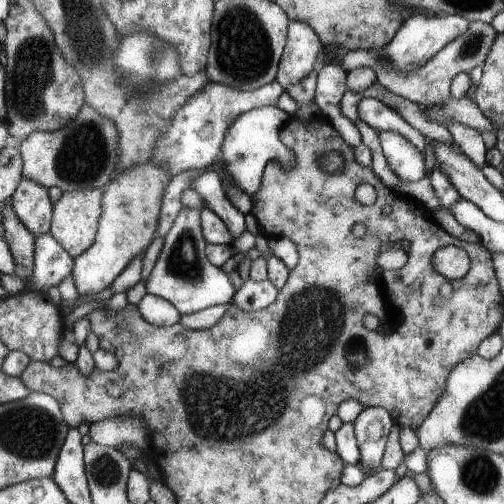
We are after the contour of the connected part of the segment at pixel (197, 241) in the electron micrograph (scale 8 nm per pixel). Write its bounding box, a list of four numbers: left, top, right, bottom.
[145,207,237,316]

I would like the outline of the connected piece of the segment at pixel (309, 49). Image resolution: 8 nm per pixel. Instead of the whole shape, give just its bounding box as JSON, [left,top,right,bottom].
[277,21,324,87]

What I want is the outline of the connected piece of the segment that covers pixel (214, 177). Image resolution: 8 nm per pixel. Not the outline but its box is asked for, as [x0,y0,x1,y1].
[192,170,247,241]

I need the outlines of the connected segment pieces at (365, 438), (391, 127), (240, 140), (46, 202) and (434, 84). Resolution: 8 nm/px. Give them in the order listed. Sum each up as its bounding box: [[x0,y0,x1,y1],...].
[[352,407,395,472],[355,97,427,156],[219,107,296,195],[10,178,54,237],[374,21,497,107]]

